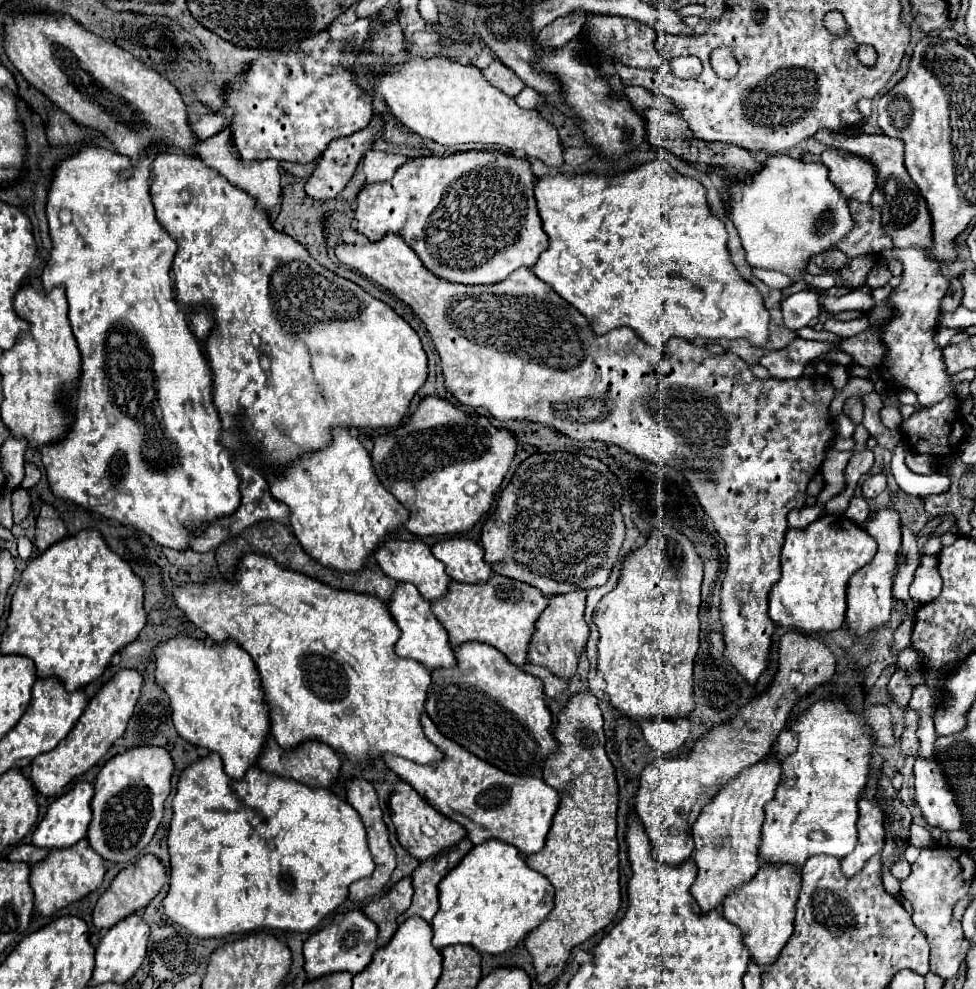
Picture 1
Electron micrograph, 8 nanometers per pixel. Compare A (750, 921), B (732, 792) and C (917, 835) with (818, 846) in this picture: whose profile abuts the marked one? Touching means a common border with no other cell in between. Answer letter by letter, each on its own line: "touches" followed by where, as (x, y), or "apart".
A: touches (781, 864)
B: touches (763, 813)
C: apart

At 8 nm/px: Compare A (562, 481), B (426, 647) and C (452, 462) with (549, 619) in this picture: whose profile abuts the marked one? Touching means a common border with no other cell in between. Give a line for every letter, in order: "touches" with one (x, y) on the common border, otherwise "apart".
A: touches (568, 593)
B: apart
C: apart

